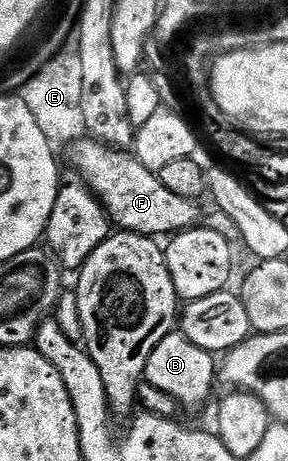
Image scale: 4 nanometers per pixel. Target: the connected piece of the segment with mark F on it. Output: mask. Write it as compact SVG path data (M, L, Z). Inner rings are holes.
M91 136L75 139L70 143L71 162L80 179L90 188L92 194L103 203L108 218L120 231L132 234L174 235L180 230L194 227L200 221L200 203L194 198L177 196L161 184L156 171L145 168L135 159L134 153L126 149L116 149L103 141L96 141Z

